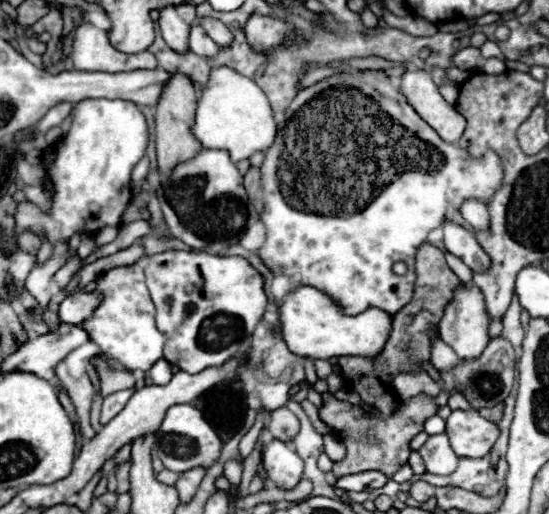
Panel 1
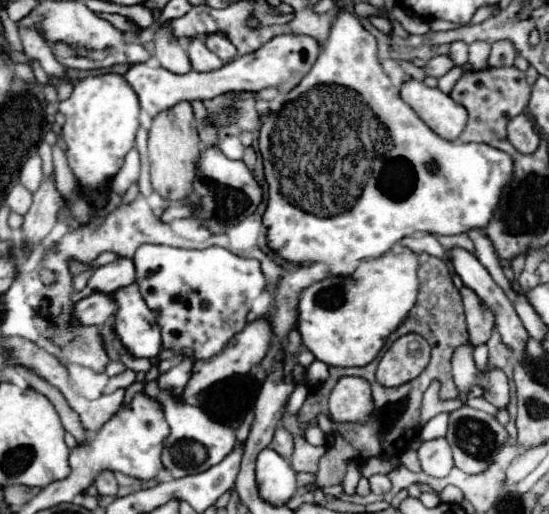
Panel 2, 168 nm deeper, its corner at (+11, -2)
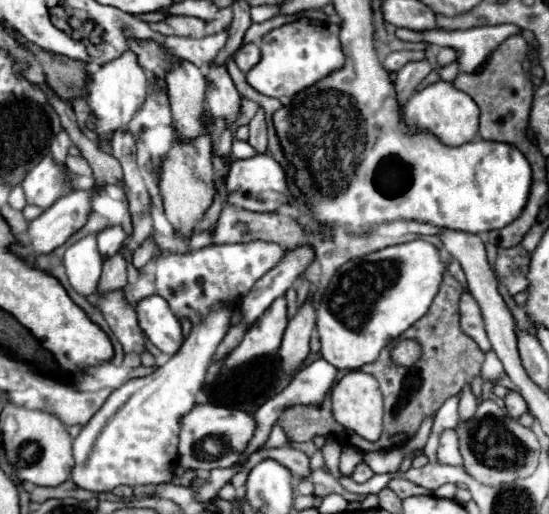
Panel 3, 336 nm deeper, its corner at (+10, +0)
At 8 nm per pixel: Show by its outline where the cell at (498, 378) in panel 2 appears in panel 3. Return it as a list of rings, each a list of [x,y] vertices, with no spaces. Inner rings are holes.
[[[511,390],[505,396],[505,408],[507,408],[507,412],[509,412],[511,418],[519,418],[521,414],[527,412],[527,402],[521,398],[521,394],[517,394],[515,390]]]

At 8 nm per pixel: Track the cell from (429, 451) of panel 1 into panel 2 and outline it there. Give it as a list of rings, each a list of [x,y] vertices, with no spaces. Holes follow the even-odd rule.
[[[436,438],[430,442],[424,442],[418,450],[418,458],[422,464],[422,470],[430,476],[448,476],[448,472],[454,466],[452,450],[448,448],[446,438]]]

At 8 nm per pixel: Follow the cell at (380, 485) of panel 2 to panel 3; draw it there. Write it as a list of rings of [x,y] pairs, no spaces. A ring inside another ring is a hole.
[[[393,478],[389,484],[387,484],[389,490],[393,490],[395,494],[399,494],[399,498],[409,498],[409,496],[415,496],[415,494],[431,494],[427,488],[423,486],[417,486],[405,478]]]

